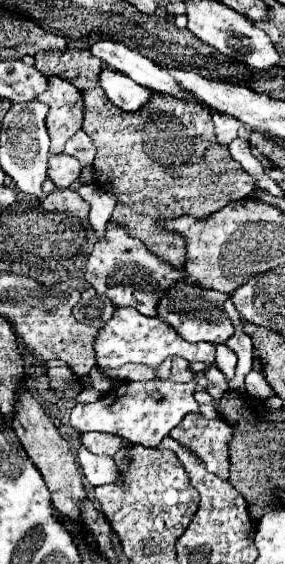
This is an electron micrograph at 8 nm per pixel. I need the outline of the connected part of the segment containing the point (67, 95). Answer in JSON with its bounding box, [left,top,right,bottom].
[39,76,83,154]

